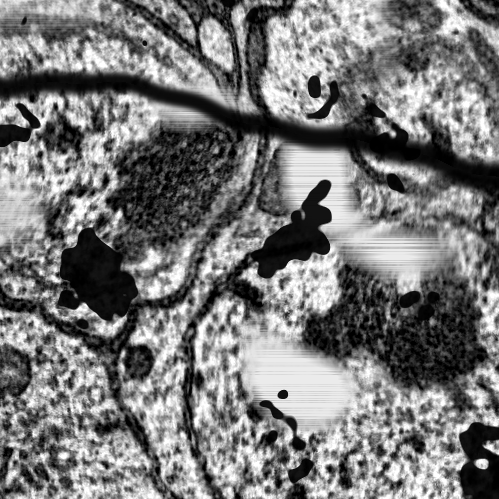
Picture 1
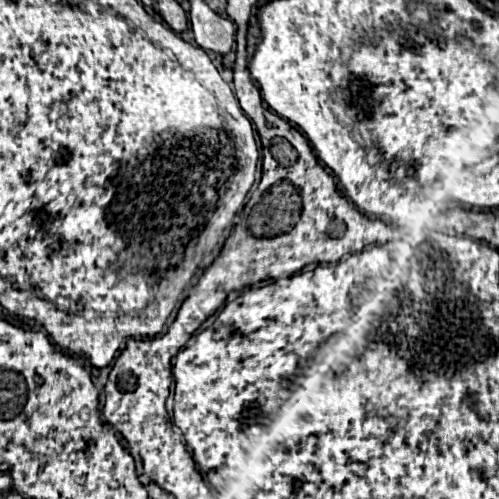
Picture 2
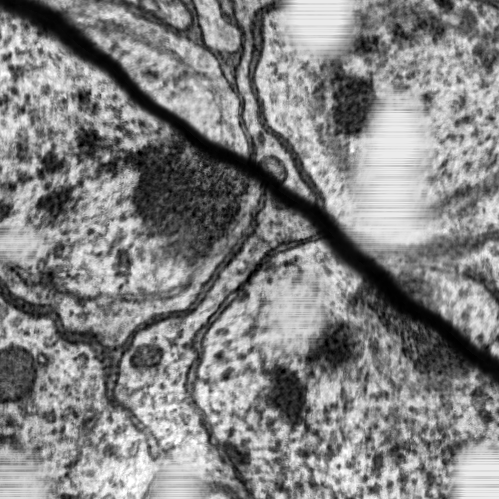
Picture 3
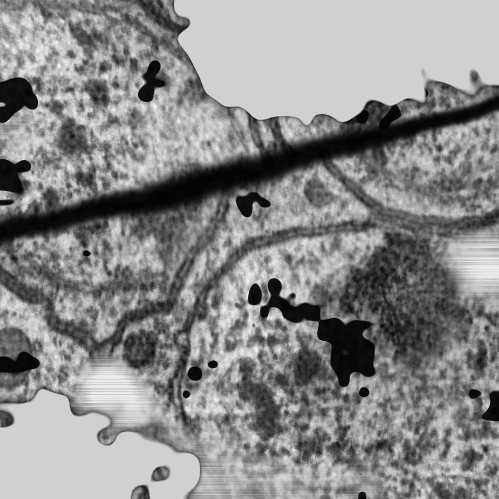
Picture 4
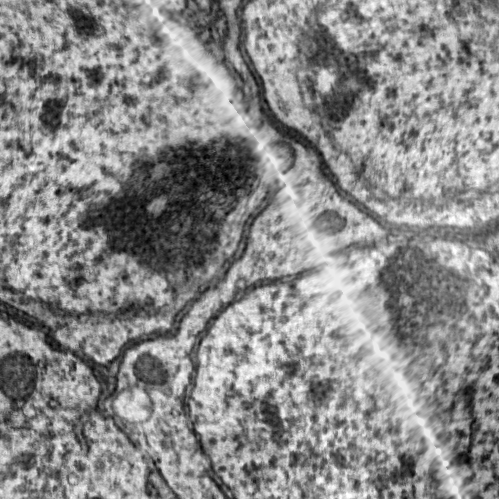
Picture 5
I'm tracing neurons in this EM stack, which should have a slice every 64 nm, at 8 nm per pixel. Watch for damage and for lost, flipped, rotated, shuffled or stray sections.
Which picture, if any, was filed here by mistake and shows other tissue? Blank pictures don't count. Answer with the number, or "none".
none

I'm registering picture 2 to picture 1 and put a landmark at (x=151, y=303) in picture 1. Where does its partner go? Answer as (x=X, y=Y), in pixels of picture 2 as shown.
(x=136, y=336)

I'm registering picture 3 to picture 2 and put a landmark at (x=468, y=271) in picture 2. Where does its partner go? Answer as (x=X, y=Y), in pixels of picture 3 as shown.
(x=453, y=307)

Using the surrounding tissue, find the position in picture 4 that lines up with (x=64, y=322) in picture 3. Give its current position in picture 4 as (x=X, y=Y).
(x=57, y=307)

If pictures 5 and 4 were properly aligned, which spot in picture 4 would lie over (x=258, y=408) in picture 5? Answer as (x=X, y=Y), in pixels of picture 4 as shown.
(x=248, y=388)

